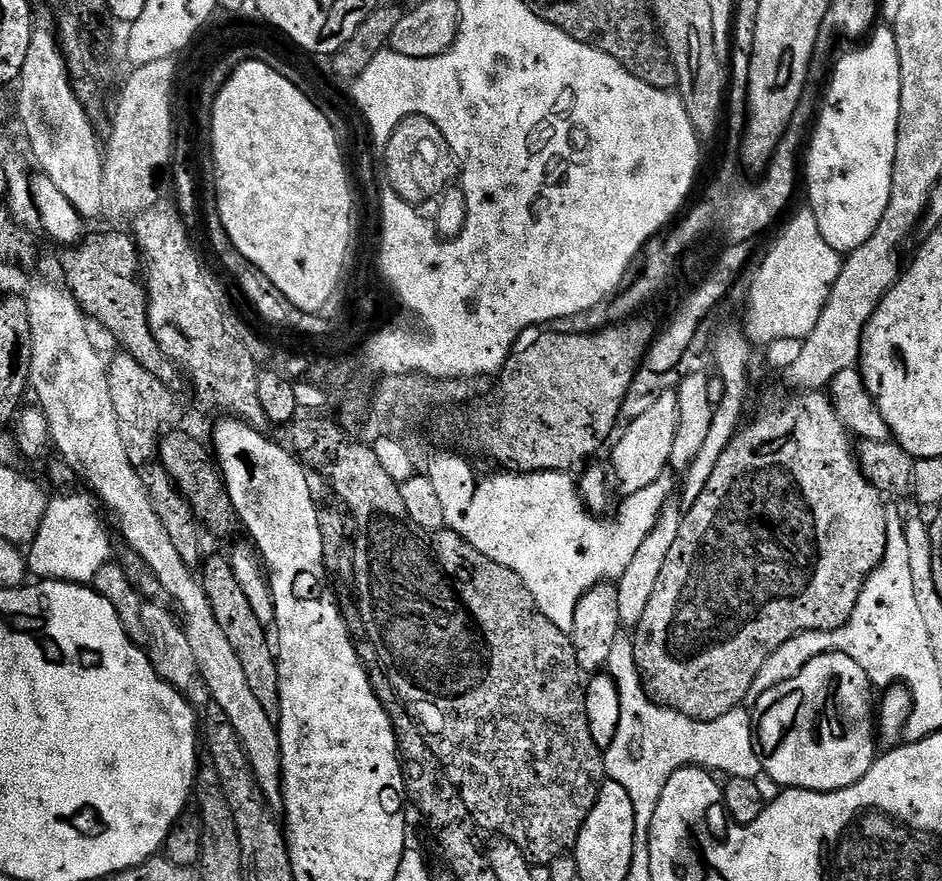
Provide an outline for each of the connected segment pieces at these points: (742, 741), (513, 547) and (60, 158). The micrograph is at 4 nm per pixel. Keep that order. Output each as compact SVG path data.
M743 707L722 714L713 720L692 720L672 708L660 711L660 784L664 787L669 777L679 768L691 767L725 772L725 777L751 780L761 775L760 757L754 743L752 717Z
M436 454L433 455L433 460L429 462L426 475L437 491L437 496L441 500L441 510L444 515L445 525L451 531L458 533L470 546L474 546L478 550L482 550L482 554L486 558L490 558L494 562L498 562L502 566L506 566L510 570L514 570L514 574L518 574L518 578L524 583L525 588L528 589L532 596L532 603L550 622L554 622L554 626L568 630L571 622L574 619L575 604L586 594L592 587L599 584L601 581L617 582L622 578L622 574L626 571L626 566L634 561L634 554L637 553L638 548L642 546L642 542L646 541L650 534L652 527L654 527L656 520L659 520L662 509L667 505L666 501L673 488L675 475L671 471L664 471L658 476L650 486L646 486L646 490L638 490L633 496L623 497L620 509L616 512L616 517L613 520L604 520L608 518L593 518L581 505L578 503L577 493L574 491L574 480L571 475L563 472L513 472L511 470L505 471L504 476L488 476L485 480L479 480L478 477L472 473L472 468L467 459L460 454Z
M40 27L33 31L18 80L24 83L20 98L18 94L18 124L30 134L32 160L38 165L39 171L50 176L50 180L70 200L80 217L99 217L104 160L102 144L92 131L92 124L82 104L75 97L67 64L51 31L48 33Z

